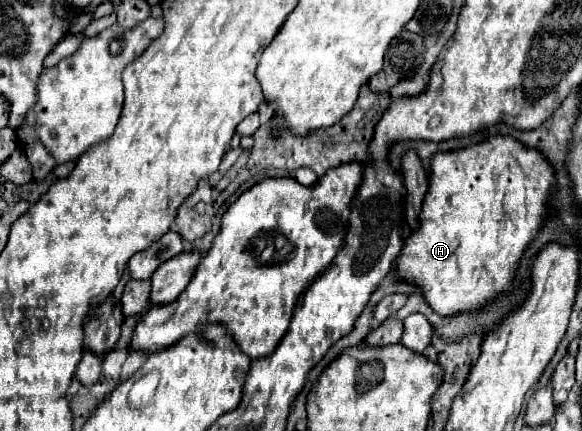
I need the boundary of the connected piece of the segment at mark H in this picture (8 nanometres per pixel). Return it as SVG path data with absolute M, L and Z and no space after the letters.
M493 138L459 152L439 152L431 160L429 192L419 214L421 228L411 232L397 258L397 276L421 286L429 306L441 316L471 312L509 290L519 258L533 240L547 214L547 196L553 168L537 150L525 148L513 138Z

